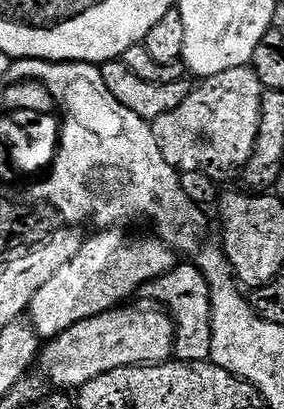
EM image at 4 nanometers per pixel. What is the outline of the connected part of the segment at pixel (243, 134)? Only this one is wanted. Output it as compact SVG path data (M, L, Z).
M249 65L231 67L231 71L219 71L219 75L206 77L198 87L190 88L187 99L175 107L175 111L167 111L167 115L159 115L151 124L155 143L159 143L159 151L163 151L163 159L178 173L205 173L215 182L224 183L228 177L236 178L244 169L255 151L255 139L259 135L261 122L261 95L263 92L259 77Z

